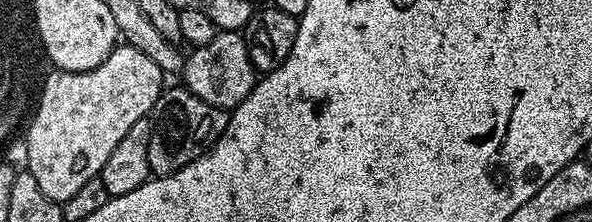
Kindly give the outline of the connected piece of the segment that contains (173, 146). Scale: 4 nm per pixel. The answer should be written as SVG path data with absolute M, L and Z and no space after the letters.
M168 87L157 98L150 114L151 137L149 138L149 166L155 176L168 176L181 166L193 162L218 140L225 130L228 113L221 108L201 102L188 88Z

